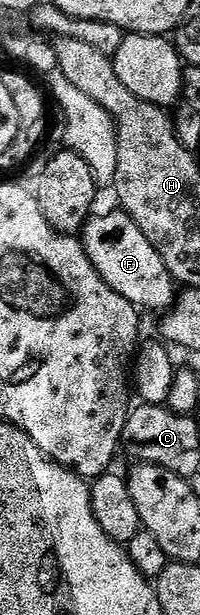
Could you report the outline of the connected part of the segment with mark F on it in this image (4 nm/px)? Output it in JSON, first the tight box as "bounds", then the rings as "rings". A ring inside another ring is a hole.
{"bounds":[83,208,179,312],"rings":[[[120,208],[110,214],[94,213],[85,224],[83,245],[89,259],[103,276],[103,280],[119,296],[123,296],[132,306],[145,310],[165,312],[173,306],[179,293],[178,283],[169,275],[165,261],[157,249],[143,236],[143,228],[135,224],[131,215]]]}

